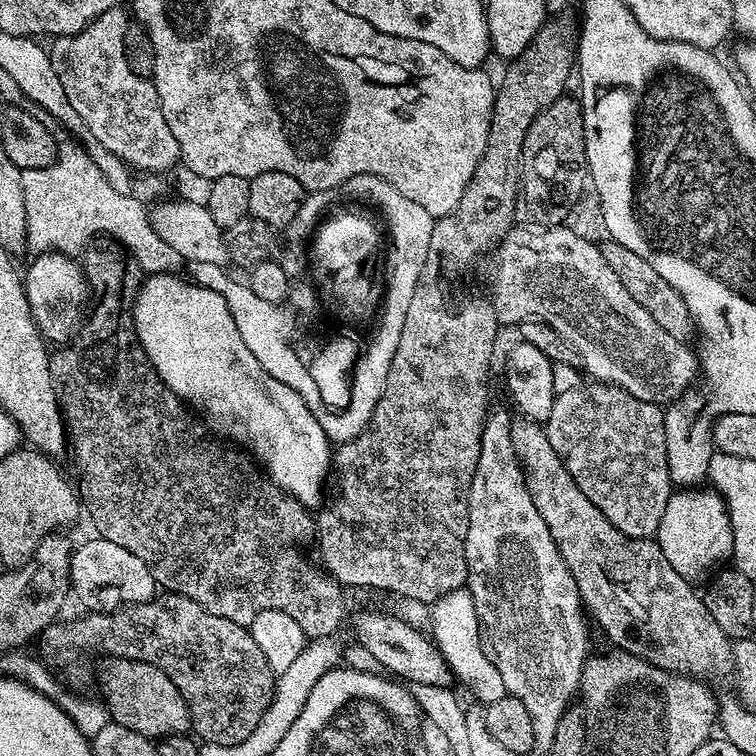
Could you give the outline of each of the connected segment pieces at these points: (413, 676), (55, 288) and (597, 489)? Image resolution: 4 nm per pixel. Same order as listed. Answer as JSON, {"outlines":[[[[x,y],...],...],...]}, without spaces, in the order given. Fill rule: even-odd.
{"outlines":[[[[364,612],[356,620],[354,640],[374,654],[375,660],[381,662],[382,668],[393,677],[408,684],[447,688],[453,683],[453,674],[435,643],[422,633],[419,627],[408,624],[400,614],[386,616],[382,612]]],[[[41,252],[36,261],[23,273],[26,298],[30,302],[32,316],[40,328],[45,341],[63,346],[76,335],[81,323],[80,307],[89,299],[88,281],[84,279],[84,270],[73,257],[62,252]]],[[[584,382],[577,388],[557,395],[550,418],[546,421],[546,431],[550,446],[554,446],[558,458],[562,458],[578,490],[582,490],[582,494],[586,494],[586,498],[590,498],[590,502],[602,510],[604,517],[622,535],[633,540],[655,537],[668,499],[674,493],[666,462],[666,426],[661,405],[629,396],[612,384]]]]}

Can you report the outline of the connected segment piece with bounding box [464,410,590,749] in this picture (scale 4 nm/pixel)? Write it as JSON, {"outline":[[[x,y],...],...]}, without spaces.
{"outline":[[[496,410],[489,411],[484,422],[482,446],[468,503],[468,529],[464,543],[468,567],[466,587],[474,598],[485,654],[494,666],[498,666],[498,674],[502,674],[502,682],[506,682],[507,695],[518,698],[530,713],[530,722],[534,722],[535,747],[551,749],[554,730],[558,730],[558,722],[577,695],[584,662],[590,655],[588,632],[584,629],[586,609],[580,602],[578,586],[528,492],[512,441],[513,423],[513,417]]]}

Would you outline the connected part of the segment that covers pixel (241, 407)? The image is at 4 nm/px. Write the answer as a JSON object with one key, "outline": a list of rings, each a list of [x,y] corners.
{"outline":[[[176,274],[149,275],[148,281],[141,286],[140,293],[136,296],[136,304],[131,305],[132,320],[136,323],[136,337],[140,340],[148,361],[166,387],[179,396],[193,413],[199,414],[203,423],[217,437],[227,438],[233,445],[254,454],[267,479],[293,496],[305,508],[319,509],[325,503],[324,479],[327,476],[329,479],[334,468],[333,441],[329,440],[316,413],[306,407],[299,394],[270,375],[260,365],[258,358],[250,354],[230,314],[226,298],[222,298],[222,294],[214,290],[203,288],[191,279],[179,280],[180,278]]]}

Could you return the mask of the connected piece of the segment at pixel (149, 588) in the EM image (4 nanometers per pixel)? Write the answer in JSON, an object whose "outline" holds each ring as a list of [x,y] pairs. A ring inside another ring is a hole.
{"outline":[[[103,538],[88,540],[72,554],[70,588],[85,604],[85,609],[111,610],[125,604],[141,604],[157,595],[158,585],[154,574],[130,550]]]}

